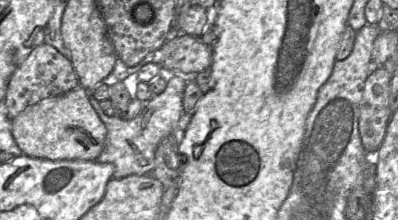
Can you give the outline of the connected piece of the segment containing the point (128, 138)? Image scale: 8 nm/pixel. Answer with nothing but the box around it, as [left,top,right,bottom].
[97,75,193,179]

